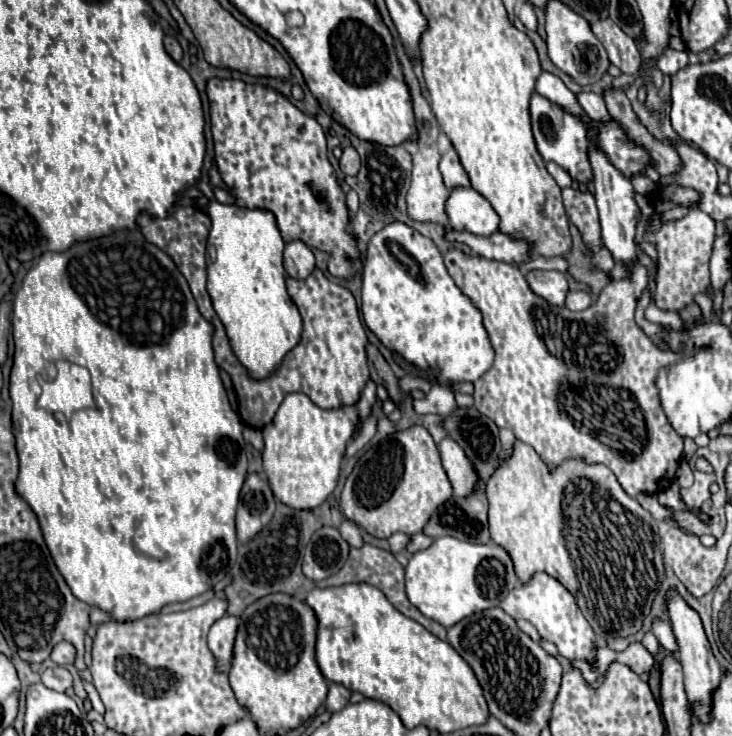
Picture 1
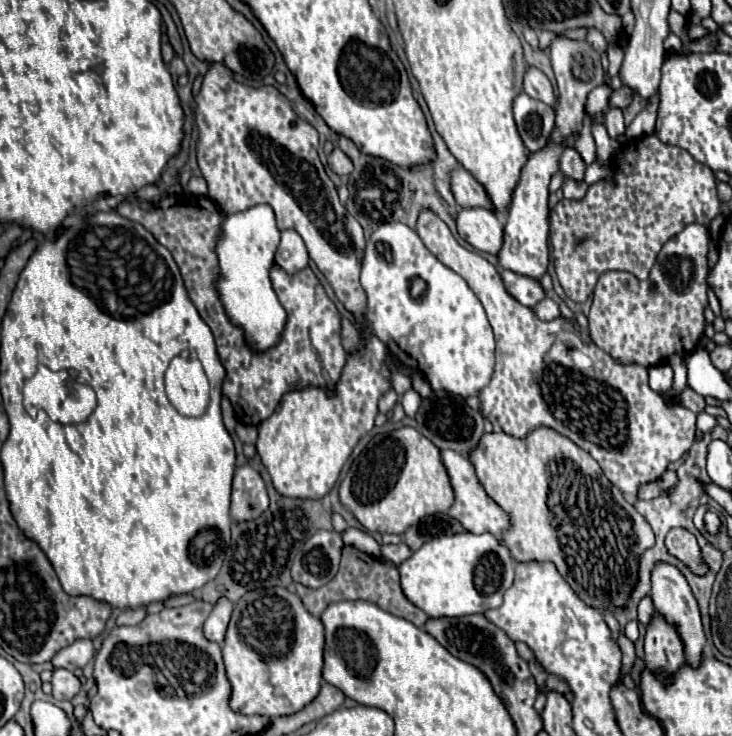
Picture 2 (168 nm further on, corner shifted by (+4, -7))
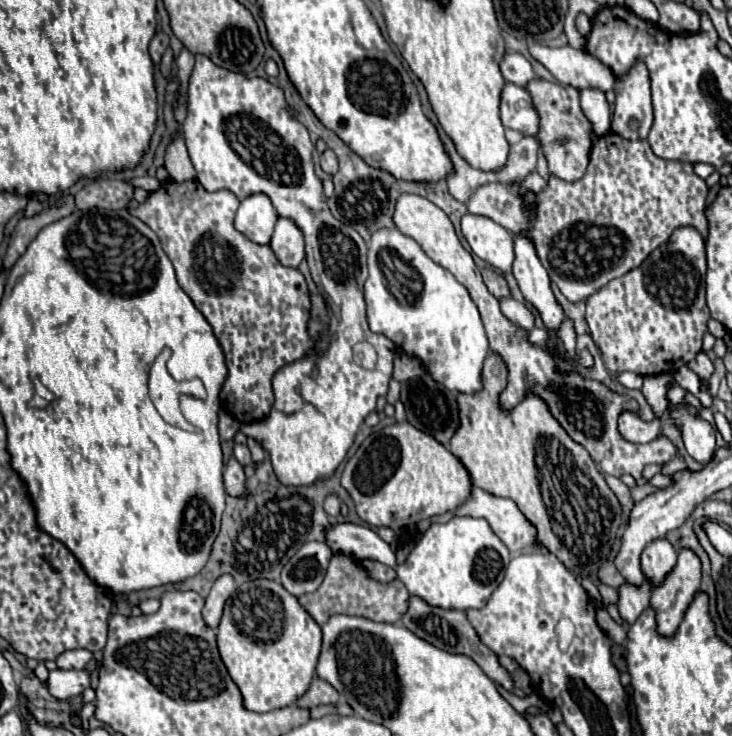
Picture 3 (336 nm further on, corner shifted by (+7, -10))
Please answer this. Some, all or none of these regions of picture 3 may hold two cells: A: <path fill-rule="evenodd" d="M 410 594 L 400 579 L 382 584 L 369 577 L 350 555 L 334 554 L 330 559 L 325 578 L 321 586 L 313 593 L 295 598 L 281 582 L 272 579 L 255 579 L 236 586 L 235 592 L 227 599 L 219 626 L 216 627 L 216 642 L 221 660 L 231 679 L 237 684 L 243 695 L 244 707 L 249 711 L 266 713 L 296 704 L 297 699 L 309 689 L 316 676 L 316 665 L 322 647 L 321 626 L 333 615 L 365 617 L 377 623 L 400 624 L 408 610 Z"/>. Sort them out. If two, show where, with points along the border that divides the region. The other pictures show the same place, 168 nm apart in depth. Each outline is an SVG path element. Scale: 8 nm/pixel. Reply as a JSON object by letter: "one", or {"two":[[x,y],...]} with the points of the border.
{"A":{"two":[[298,598],[300,606],[320,626]]}}

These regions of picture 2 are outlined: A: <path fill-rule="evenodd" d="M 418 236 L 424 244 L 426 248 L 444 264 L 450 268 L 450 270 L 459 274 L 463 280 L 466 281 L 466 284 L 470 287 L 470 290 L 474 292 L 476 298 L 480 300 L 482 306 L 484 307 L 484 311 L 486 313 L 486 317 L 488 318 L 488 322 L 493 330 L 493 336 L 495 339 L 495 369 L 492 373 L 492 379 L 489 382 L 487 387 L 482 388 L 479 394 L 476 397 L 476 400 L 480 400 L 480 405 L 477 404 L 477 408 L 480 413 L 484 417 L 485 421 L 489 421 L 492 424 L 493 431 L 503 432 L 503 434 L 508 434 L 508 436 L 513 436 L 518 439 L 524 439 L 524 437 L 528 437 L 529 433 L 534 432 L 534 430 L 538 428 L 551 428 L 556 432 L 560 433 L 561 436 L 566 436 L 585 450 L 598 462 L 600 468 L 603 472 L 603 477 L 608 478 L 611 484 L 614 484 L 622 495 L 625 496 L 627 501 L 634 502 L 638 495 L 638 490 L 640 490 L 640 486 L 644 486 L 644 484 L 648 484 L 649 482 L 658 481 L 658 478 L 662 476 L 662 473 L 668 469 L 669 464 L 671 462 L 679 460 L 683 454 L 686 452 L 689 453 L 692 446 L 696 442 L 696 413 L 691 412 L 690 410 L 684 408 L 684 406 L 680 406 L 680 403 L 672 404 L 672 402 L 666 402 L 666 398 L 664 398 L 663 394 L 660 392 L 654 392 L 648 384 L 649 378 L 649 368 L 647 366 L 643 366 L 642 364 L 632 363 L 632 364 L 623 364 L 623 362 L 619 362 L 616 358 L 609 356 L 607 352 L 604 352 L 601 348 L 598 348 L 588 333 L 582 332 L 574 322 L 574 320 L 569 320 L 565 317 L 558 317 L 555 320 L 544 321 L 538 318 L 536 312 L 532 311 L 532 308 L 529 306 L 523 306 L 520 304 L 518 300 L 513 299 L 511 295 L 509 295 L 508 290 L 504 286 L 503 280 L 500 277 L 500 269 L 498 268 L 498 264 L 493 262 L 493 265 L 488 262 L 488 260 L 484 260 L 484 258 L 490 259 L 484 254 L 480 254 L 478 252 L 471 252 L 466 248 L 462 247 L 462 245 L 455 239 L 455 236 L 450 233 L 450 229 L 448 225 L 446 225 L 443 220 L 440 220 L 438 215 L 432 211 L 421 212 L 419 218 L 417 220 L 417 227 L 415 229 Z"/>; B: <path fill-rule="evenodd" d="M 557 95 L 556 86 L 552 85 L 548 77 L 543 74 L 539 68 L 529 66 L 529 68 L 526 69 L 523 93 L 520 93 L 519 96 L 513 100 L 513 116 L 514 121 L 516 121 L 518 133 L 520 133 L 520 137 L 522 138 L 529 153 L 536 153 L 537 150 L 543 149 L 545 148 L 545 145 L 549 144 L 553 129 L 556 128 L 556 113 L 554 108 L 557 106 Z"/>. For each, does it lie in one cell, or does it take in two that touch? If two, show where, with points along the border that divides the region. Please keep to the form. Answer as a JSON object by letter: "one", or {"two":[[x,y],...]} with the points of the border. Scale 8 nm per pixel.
{"A":"one","B":{"two":[[523,93],[525,92],[553,108]]}}

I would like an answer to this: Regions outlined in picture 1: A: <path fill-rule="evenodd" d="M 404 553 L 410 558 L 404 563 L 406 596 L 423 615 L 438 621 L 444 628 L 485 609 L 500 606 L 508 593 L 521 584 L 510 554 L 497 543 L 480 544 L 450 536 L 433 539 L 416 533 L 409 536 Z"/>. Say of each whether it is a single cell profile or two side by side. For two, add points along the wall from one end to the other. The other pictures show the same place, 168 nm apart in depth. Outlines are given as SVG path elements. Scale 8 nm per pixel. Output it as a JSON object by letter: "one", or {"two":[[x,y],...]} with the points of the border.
{"A":{"two":[[434,539],[427,547],[421,548],[409,555]]}}

